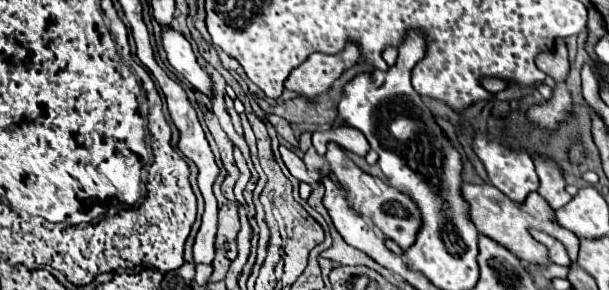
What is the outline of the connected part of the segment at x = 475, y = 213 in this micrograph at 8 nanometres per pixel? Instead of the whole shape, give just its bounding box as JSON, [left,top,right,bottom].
[462,184,580,266]

